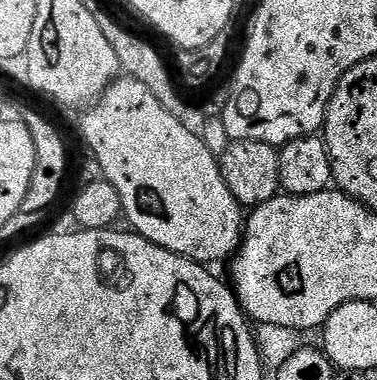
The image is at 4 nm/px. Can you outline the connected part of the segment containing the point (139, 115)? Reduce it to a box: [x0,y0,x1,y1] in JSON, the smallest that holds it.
[82,75,244,263]

